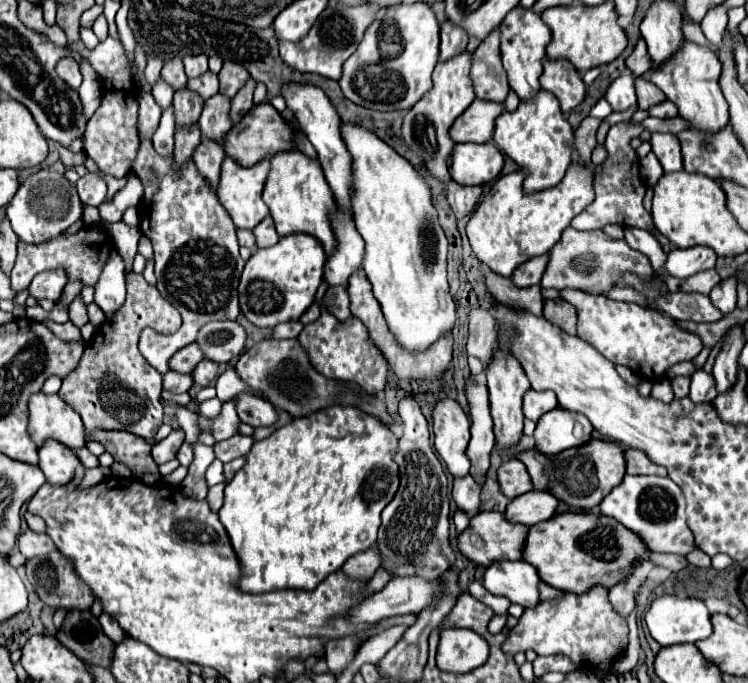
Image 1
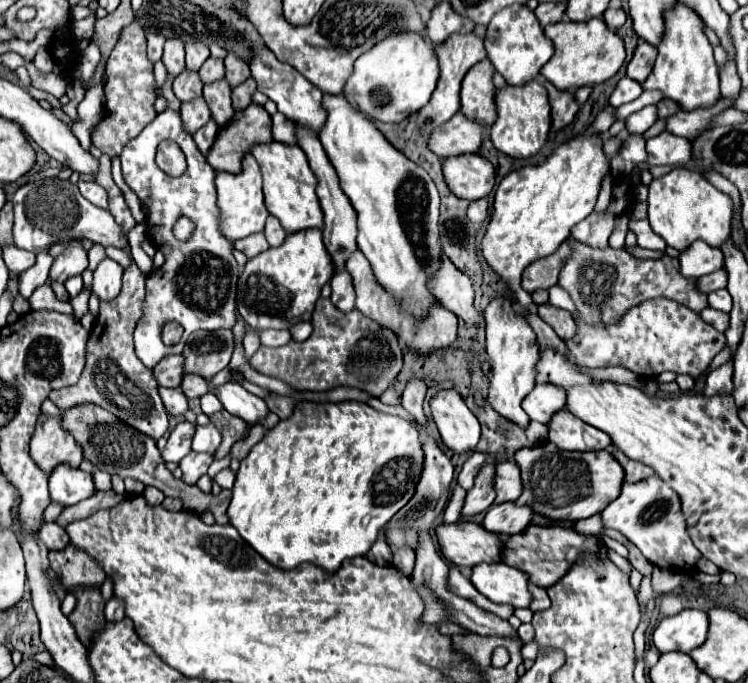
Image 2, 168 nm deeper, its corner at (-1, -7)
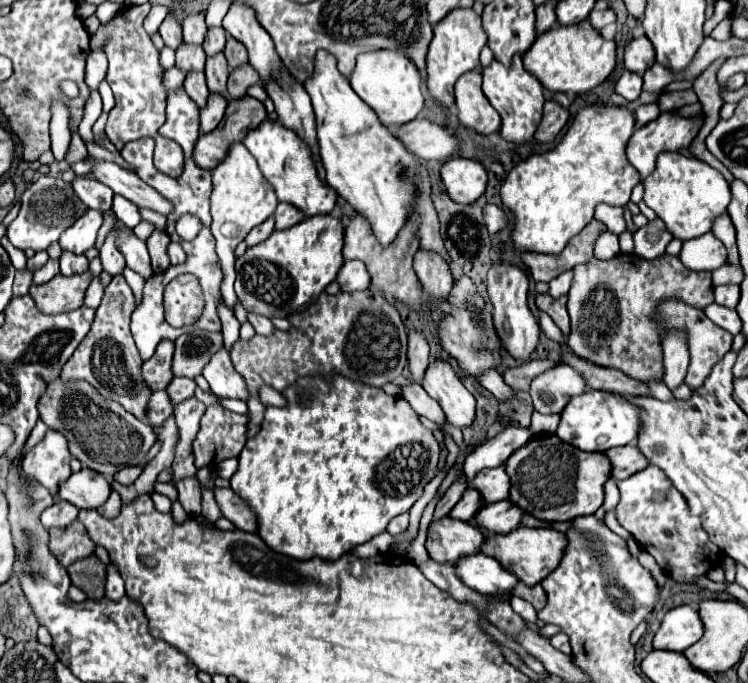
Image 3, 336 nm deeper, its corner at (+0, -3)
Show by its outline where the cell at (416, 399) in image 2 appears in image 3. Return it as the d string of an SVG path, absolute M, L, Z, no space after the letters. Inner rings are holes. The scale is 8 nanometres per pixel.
M421 332L409 334L409 372L417 384L421 384L429 366L429 344Z

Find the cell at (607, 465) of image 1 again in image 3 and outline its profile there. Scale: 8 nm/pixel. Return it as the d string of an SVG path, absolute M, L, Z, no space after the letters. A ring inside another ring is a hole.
M555 434L535 436L505 462L511 478L513 504L545 522L589 516L603 504L603 486L611 476L611 462L603 452L583 452L561 442Z

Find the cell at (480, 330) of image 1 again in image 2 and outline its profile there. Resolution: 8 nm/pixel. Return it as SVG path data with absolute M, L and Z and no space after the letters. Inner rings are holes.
M442 254L442 266L438 274L430 278L430 292L458 318L468 322L480 322L480 314L472 306L474 290L472 290L470 278L462 274L450 262L450 258L444 258L444 254Z

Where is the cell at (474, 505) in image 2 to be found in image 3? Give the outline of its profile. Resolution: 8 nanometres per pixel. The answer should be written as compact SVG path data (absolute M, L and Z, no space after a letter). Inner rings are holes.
M467 488L465 494L463 494L463 498L449 512L449 516L455 518L455 520L465 520L467 522L467 520L471 520L479 512L481 502L483 502L481 492L475 490L475 488Z

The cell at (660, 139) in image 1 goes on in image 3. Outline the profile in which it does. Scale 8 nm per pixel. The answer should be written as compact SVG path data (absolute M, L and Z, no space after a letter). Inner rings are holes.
M663 112L657 120L653 120L647 126L639 128L631 136L629 146L627 146L627 160L639 172L641 180L645 180L655 170L655 160L661 152L679 152L683 148L689 148L689 144L697 136L699 128L701 128L701 120L697 120L697 118L679 118L671 112Z

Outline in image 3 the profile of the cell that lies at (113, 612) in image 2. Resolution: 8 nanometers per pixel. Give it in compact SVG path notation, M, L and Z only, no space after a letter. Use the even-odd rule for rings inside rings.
M109 564L107 568L107 586L105 586L105 598L119 602L125 596L125 584L123 578L117 574L117 568Z

